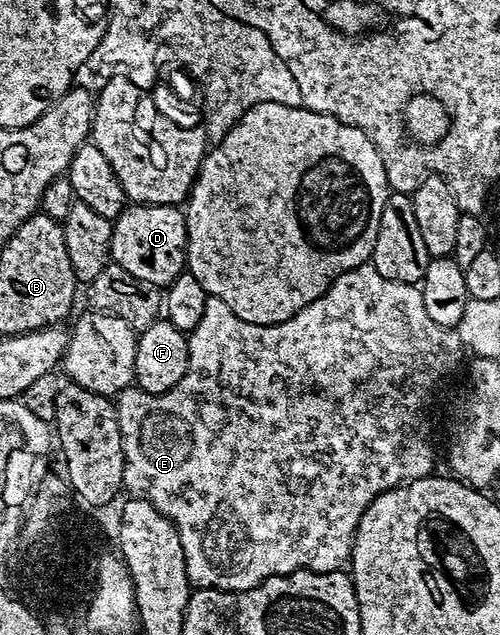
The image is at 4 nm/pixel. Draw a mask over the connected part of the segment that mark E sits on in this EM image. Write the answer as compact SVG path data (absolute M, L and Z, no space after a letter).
M370 262L362 263L354 271L341 273L336 279L331 280L330 289L321 297L317 297L317 301L313 301L308 307L301 309L293 317L289 317L289 321L281 321L273 325L257 325L249 321L241 321L241 317L237 317L237 313L233 313L233 309L229 309L229 305L225 305L225 301L209 297L205 301L205 313L201 316L197 329L189 332L187 348L189 349L189 365L187 366L185 377L181 377L181 381L176 387L160 395L154 395L153 393L140 391L138 387L132 385L127 390L120 391L117 396L121 441L123 442L123 456L125 457L123 485L128 492L131 490L131 493L138 493L142 498L149 500L175 526L177 533L181 537L181 549L185 553L187 577L191 580L192 584L196 588L215 587L219 591L248 591L251 587L256 587L258 583L265 582L269 577L273 577L274 575L292 575L294 571L340 570L350 560L351 546L355 540L357 525L361 521L365 509L369 509L369 505L374 499L381 493L385 493L394 487L399 487L403 483L409 483L413 479L424 479L426 475L432 474L436 470L435 398L438 397L439 390L443 387L443 382L459 366L461 366L460 368L464 366L463 355L465 356L465 348L458 330L454 327L437 325L437 321L433 321L433 317L429 317L429 313L425 309L425 297L422 290L416 284L389 281L389 277L381 277L381 273L377 273L377 269Z

